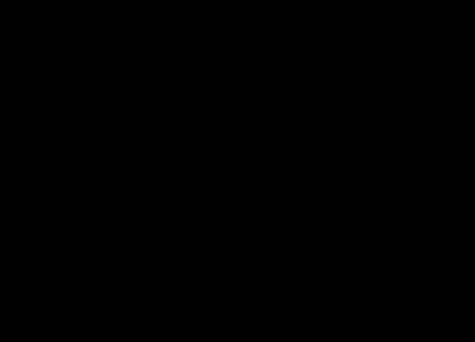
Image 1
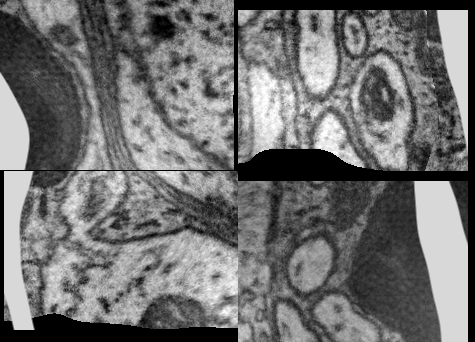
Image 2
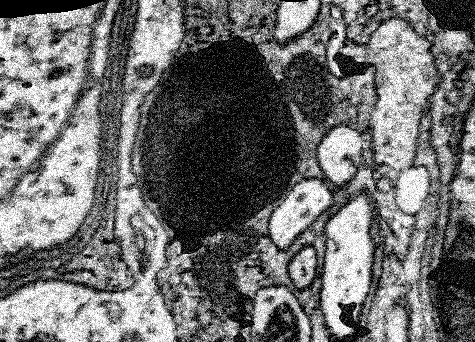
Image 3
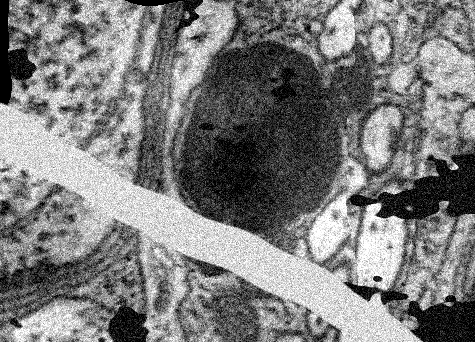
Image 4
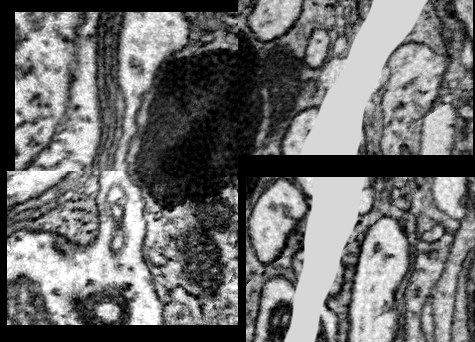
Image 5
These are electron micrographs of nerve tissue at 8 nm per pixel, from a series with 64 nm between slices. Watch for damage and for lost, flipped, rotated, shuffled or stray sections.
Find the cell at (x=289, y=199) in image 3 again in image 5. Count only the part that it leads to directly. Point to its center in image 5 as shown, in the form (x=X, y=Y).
(x=274, y=217)

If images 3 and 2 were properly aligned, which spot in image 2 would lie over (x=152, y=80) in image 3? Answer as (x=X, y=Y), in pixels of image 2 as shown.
(x=54, y=40)

